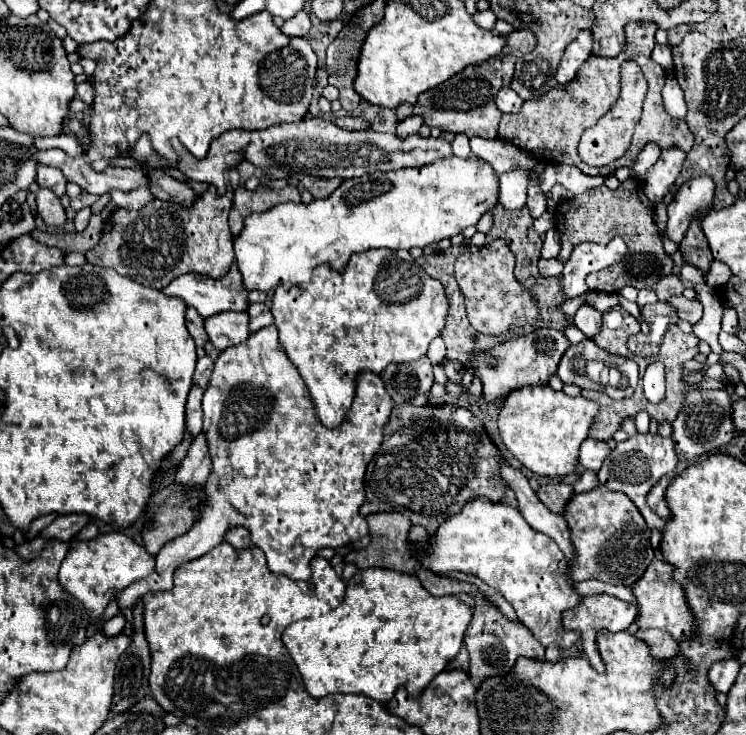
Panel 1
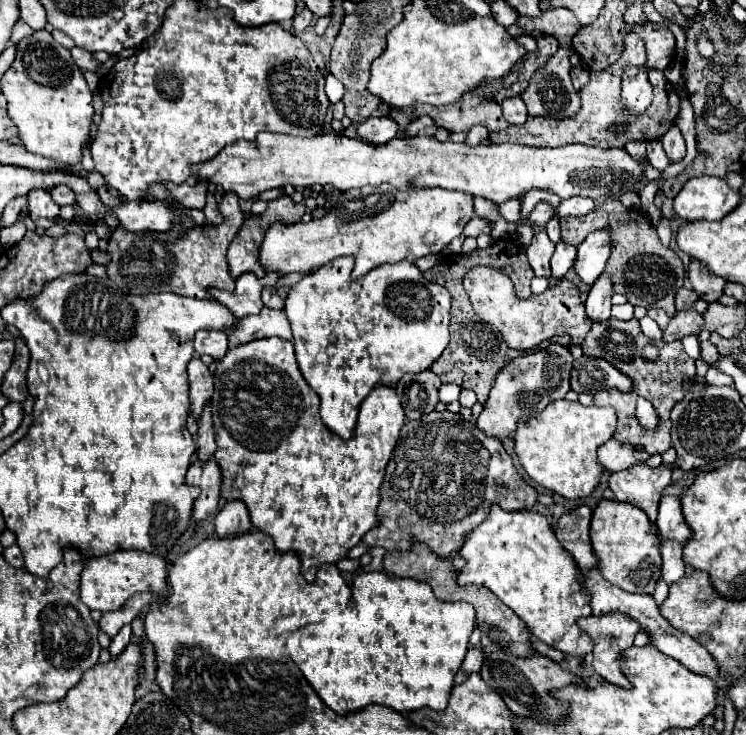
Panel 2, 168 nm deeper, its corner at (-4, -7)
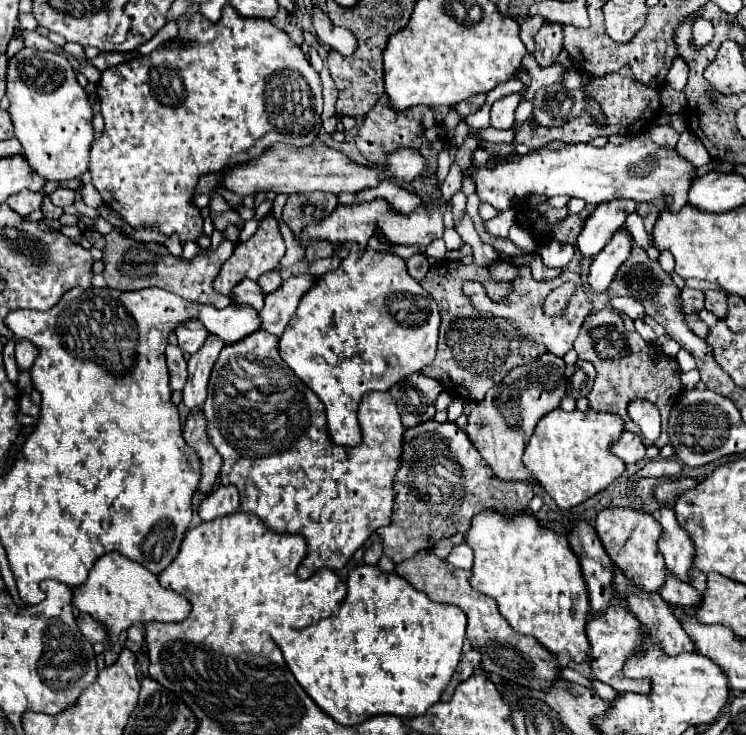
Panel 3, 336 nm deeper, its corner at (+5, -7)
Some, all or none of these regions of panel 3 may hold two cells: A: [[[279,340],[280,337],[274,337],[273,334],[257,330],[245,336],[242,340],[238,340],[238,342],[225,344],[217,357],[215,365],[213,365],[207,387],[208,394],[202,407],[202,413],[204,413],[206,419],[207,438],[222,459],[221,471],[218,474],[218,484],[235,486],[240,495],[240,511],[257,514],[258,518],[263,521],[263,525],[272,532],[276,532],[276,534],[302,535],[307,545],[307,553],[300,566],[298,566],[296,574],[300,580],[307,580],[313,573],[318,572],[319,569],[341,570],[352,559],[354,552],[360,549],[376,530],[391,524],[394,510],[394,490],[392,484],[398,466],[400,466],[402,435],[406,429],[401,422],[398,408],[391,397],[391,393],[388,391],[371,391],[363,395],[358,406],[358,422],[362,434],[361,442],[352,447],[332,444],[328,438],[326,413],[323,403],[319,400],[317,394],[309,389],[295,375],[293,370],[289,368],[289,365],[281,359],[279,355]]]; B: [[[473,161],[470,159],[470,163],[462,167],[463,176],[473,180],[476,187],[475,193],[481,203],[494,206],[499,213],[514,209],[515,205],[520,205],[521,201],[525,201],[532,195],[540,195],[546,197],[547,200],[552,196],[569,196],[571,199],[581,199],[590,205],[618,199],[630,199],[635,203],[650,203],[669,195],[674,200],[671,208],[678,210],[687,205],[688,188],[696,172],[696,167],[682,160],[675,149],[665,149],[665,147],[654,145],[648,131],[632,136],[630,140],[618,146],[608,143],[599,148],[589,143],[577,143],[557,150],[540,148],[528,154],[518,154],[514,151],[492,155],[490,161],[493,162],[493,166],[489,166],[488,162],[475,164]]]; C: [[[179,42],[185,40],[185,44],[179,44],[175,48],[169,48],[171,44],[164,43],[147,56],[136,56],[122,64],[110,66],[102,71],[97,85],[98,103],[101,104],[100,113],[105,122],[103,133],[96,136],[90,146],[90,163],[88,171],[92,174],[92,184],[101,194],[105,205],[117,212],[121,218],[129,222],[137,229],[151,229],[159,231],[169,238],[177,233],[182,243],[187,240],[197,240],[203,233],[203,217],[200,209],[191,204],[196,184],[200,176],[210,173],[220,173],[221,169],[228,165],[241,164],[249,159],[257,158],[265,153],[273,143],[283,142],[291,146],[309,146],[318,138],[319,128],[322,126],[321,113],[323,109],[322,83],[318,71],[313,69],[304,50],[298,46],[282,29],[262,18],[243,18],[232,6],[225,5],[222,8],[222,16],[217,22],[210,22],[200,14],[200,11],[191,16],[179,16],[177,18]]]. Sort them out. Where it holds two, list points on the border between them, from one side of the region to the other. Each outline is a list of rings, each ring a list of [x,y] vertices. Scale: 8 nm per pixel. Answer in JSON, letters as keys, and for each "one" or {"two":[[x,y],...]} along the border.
{"A":"one","B":"one","C":"one"}

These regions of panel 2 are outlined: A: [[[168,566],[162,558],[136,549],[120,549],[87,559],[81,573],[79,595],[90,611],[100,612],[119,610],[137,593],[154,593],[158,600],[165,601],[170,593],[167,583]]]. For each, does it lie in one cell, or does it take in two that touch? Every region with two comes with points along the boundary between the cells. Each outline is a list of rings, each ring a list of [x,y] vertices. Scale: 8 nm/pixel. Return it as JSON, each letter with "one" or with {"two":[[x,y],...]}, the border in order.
{"A":"one"}

